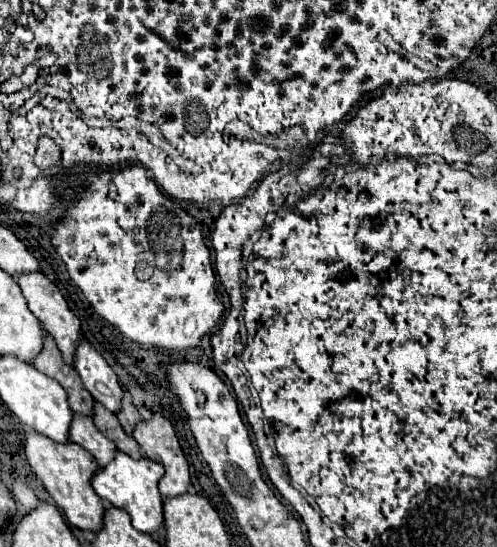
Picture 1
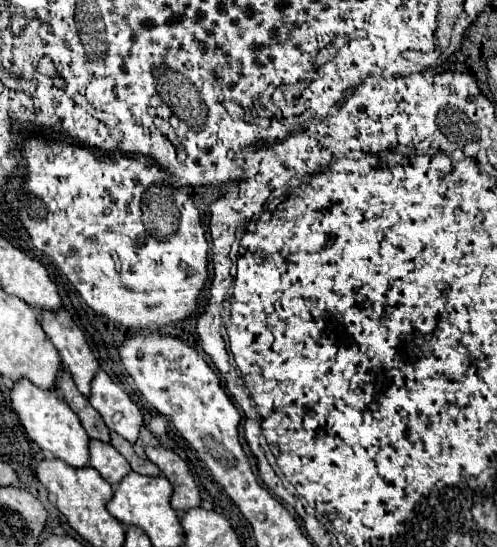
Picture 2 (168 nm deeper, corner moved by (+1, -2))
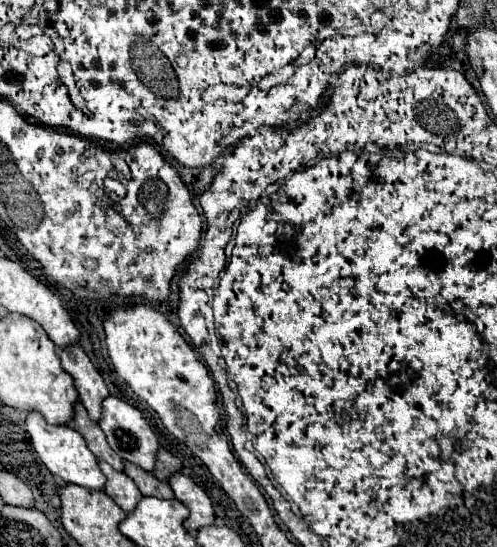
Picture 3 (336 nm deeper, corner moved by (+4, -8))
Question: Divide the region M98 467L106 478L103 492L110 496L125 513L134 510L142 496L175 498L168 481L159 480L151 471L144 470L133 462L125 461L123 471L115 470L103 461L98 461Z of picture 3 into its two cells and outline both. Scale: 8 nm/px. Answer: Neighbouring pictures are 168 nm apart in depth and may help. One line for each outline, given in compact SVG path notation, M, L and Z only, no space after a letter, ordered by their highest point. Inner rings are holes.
M98 461L98 467L100 467L100 471L104 473L106 478L103 492L110 496L125 513L134 510L134 507L143 496L134 480L127 476L124 471L115 470L106 462Z
M128 461L124 462L123 471L134 480L143 496L155 496L160 499L175 498L168 481L159 480L151 471L144 470L141 466Z

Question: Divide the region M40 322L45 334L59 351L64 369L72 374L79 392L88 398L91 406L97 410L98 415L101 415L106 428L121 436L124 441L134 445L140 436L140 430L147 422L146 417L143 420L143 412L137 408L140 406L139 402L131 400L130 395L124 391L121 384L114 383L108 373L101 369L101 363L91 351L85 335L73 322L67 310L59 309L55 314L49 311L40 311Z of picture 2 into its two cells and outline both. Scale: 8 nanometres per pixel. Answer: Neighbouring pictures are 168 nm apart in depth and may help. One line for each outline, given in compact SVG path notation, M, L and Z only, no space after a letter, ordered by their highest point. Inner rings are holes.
M59 309L55 314L40 311L40 322L45 334L59 351L64 369L72 374L79 392L90 398L91 381L101 368L101 363L91 351L85 335L64 309Z
M99 369L91 381L91 395L88 400L97 410L110 432L134 445L140 430L147 422L143 412L137 408L139 402L131 400L121 384L114 383L104 369Z

